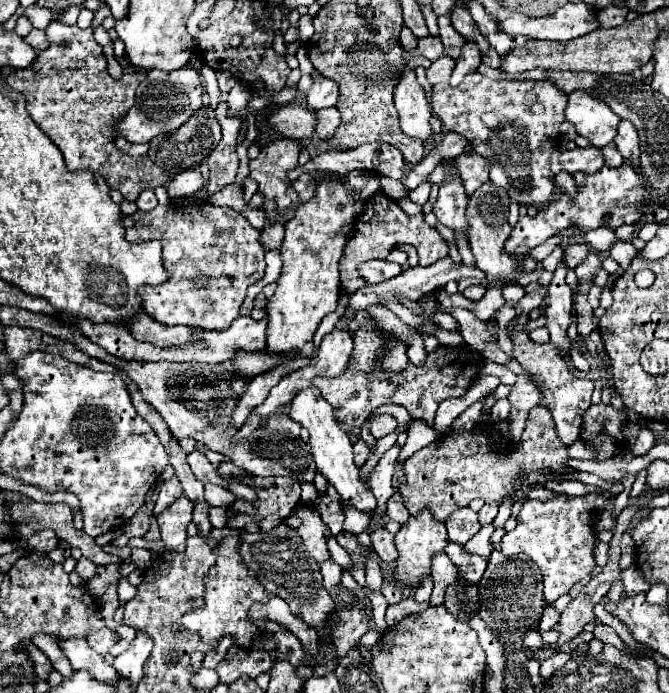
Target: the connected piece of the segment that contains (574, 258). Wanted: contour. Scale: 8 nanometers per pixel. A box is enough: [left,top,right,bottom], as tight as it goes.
[564,243,590,269]

